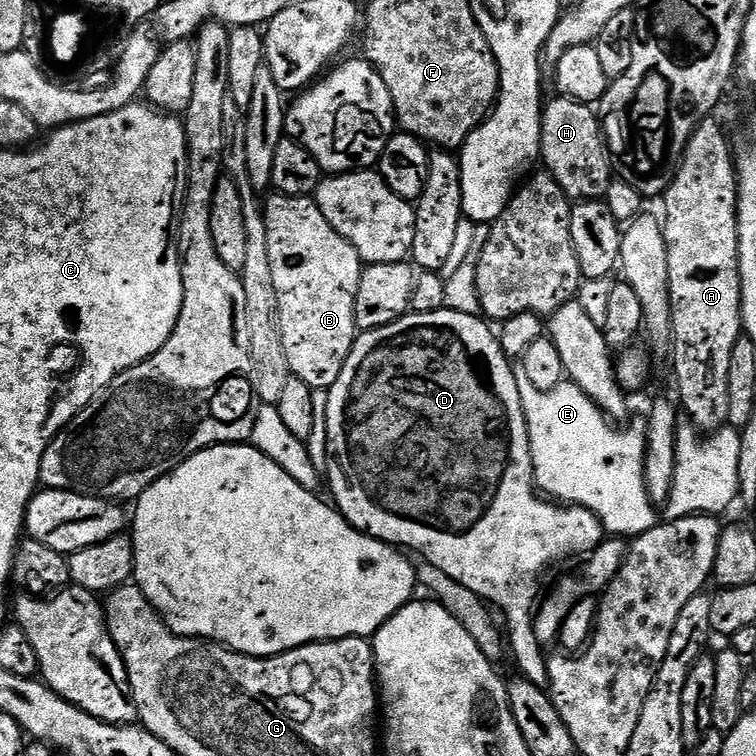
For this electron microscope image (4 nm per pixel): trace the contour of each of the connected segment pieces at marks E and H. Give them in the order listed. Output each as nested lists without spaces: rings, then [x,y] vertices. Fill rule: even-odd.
[[[522,366],[515,369],[515,374],[518,394],[522,398],[522,410],[528,423],[535,487],[541,493],[549,492],[544,493],[549,497],[557,496],[552,498],[565,505],[588,508],[600,520],[609,537],[635,538],[646,530],[656,527],[657,509],[648,498],[644,481],[644,455],[648,449],[648,433],[645,425],[629,423],[627,426],[617,426],[604,415],[600,405],[577,384],[561,382],[558,386],[543,392],[538,390],[538,386],[534,386],[534,382],[530,382],[530,378],[526,378],[526,370]]]
[[[557,95],[555,99],[543,105],[540,118],[540,160],[543,167],[573,202],[607,197],[608,187],[614,179],[614,169],[606,147],[601,117],[597,113],[595,116],[589,105],[580,104],[568,96]]]

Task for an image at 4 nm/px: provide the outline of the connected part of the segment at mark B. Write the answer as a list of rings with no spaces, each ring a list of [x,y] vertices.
[[[272,194],[267,199],[262,204],[266,246],[270,246],[270,274],[274,278],[274,294],[278,294],[282,350],[286,350],[288,371],[313,390],[327,390],[338,382],[338,374],[342,374],[342,366],[356,345],[358,329],[354,318],[354,298],[358,298],[362,261],[354,246],[350,246],[350,242],[342,238],[330,222],[326,222],[326,214],[322,214],[312,196]]]

